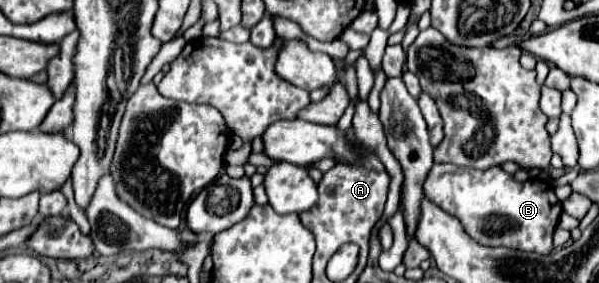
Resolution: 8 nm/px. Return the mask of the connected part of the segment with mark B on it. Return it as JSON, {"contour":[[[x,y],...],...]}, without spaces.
{"contour":[[[434,164],[424,182],[424,194],[448,214],[454,214],[464,230],[482,246],[510,246],[538,254],[550,254],[552,234],[562,214],[562,204],[544,180],[518,182],[502,166],[490,170]]]}

